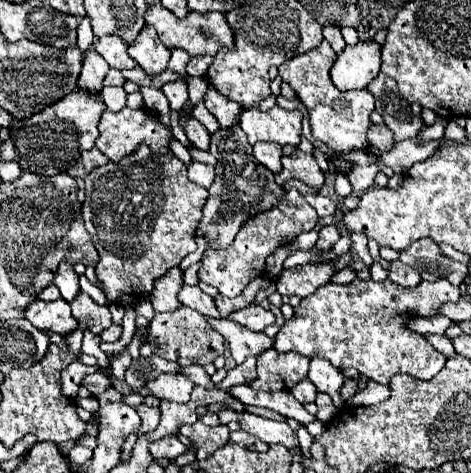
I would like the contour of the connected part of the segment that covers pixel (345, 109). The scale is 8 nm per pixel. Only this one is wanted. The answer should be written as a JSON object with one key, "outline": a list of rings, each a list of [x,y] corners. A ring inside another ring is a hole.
{"outline":[[[323,40],[317,48],[299,54],[279,66],[279,76],[295,90],[297,98],[307,106],[311,118],[311,134],[315,140],[327,144],[333,154],[345,154],[353,150],[367,150],[367,130],[371,126],[371,112],[375,110],[375,100],[369,90],[339,92],[331,82],[329,70],[335,64],[337,54]]]}

